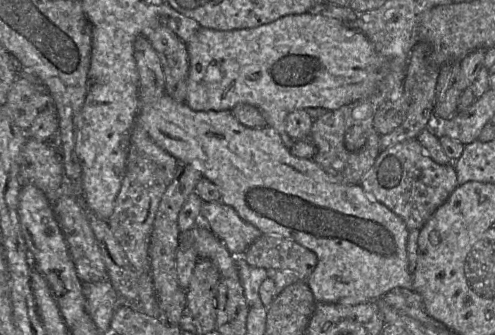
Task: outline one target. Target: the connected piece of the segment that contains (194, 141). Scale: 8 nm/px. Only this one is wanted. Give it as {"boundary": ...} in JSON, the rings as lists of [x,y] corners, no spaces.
{"boundary":[[[166,93],[149,104],[140,104],[136,119],[144,126],[150,138],[159,147],[175,157],[179,163],[195,165],[200,170],[202,177],[207,178],[219,188],[221,194],[220,201],[234,208],[244,221],[257,227],[262,234],[276,235],[294,240],[317,255],[318,263],[316,268],[306,281],[316,302],[356,305],[376,301],[385,293],[395,288],[412,289],[413,275],[408,268],[406,248],[410,231],[403,219],[382,203],[372,199],[364,191],[361,184],[339,183],[332,180],[328,173],[314,159],[299,158],[291,154],[284,145],[281,135],[274,128],[268,125],[262,128],[244,126],[234,117],[231,110],[195,111],[186,105],[186,103],[176,102]]]}

